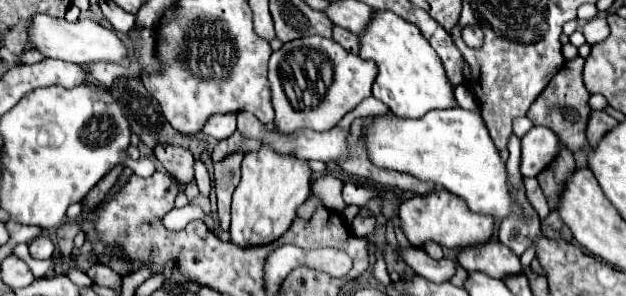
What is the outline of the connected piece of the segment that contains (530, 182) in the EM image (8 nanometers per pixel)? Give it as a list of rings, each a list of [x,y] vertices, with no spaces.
[[[524,178],[526,197],[543,222],[550,213],[547,200],[536,178]]]

